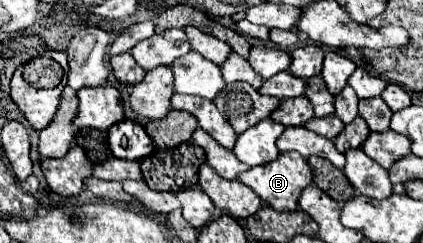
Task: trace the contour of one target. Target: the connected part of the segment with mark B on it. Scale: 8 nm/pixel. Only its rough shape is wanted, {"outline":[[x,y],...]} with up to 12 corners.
{"outline":[[296,152],[240,172],[274,210],[294,212],[312,182]]}

